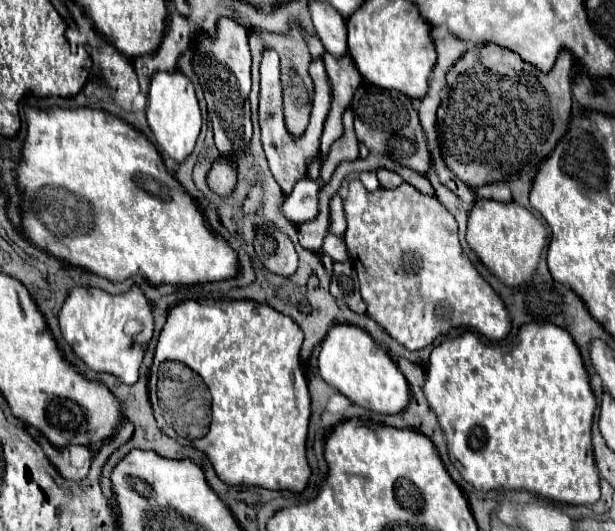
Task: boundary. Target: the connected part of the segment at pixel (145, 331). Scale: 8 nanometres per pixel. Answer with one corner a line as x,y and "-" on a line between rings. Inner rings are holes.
132,286
128,292
124,294
108,294
100,288
72,288
62,310
60,310
60,330
66,338
66,342
72,346
72,350
84,360
84,364
94,370
94,372
106,372
106,374
114,374
118,376
122,382
126,384
134,384
138,380
138,370
146,352
146,346
152,338
152,330
154,330
154,316
152,316
152,304
150,300
144,296
144,292
138,286
-
130,322
138,322
140,326
140,336
138,330
130,330
128,324

